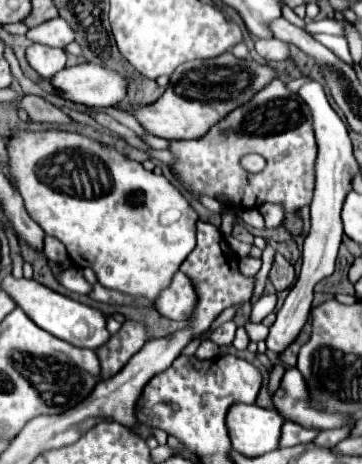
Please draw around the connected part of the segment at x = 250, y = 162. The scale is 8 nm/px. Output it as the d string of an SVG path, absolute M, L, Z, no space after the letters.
M247 154L247 156L241 160L241 164L243 164L245 170L249 170L249 172L259 172L259 170L265 166L265 160L263 160L259 154Z

